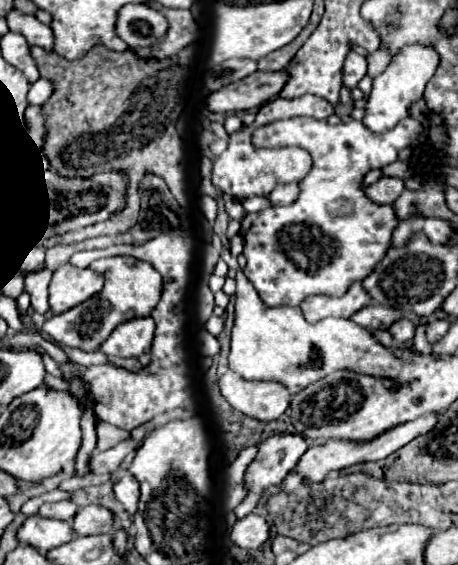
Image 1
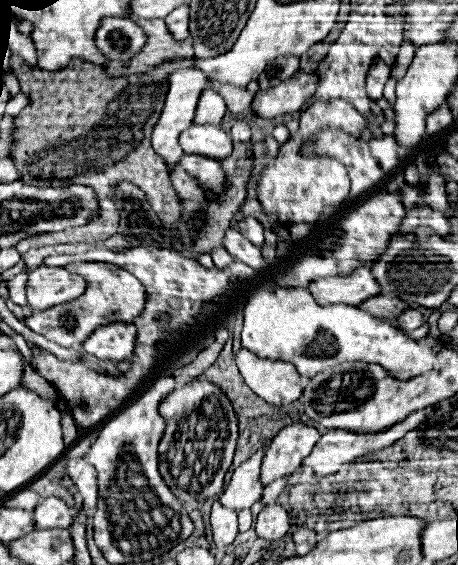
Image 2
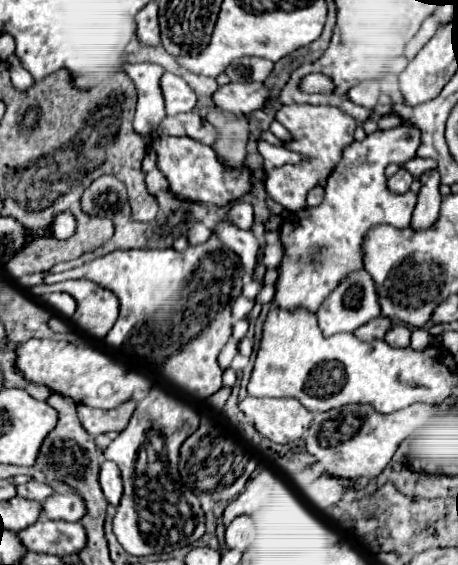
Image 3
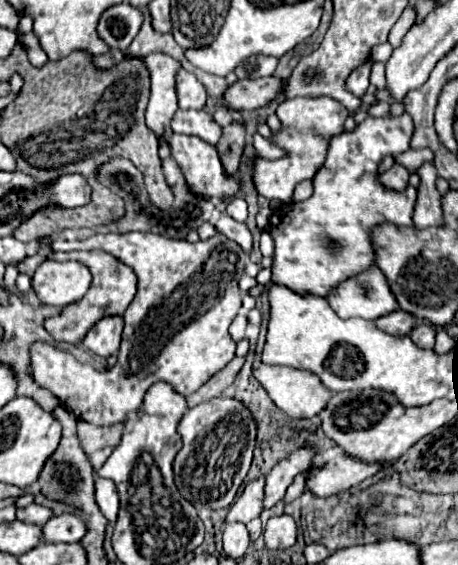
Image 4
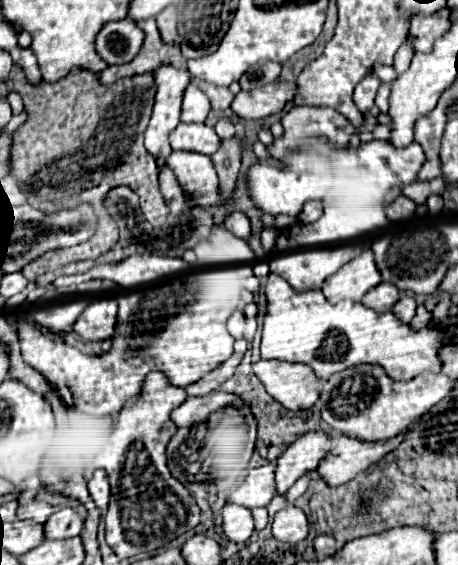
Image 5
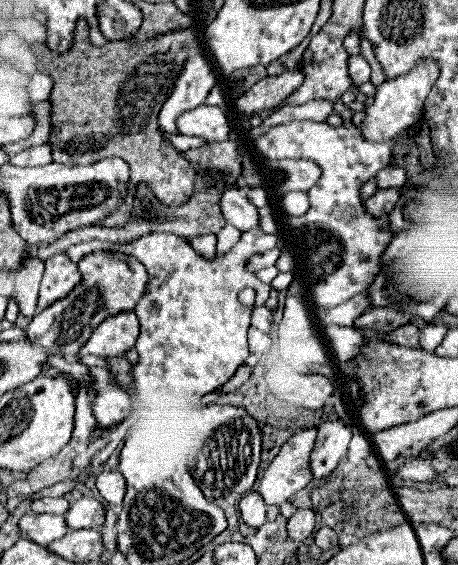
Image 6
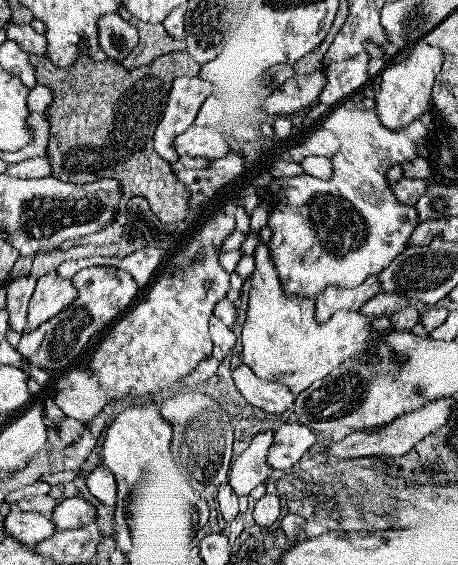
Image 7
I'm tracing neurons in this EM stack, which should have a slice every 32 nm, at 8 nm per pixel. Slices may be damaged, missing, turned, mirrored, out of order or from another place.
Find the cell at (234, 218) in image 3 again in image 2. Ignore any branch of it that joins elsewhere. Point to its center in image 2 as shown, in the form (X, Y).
(251, 228)

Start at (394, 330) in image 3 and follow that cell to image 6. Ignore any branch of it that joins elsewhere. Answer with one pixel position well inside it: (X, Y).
(408, 335)

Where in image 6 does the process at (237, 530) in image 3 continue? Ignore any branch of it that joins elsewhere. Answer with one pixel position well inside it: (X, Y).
(254, 513)

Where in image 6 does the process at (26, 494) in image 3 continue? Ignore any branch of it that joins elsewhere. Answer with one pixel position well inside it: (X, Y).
(58, 507)

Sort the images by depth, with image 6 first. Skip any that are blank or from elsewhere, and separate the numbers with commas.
6, 7, 1, 2, 5, 4, 3

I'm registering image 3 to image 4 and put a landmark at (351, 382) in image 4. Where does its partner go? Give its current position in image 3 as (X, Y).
(330, 399)

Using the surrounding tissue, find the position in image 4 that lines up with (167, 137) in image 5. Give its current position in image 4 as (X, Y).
(168, 121)

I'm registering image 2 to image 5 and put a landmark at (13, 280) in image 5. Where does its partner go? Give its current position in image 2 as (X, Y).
(5, 255)

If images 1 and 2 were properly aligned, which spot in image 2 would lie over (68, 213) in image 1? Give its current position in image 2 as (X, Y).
(41, 219)

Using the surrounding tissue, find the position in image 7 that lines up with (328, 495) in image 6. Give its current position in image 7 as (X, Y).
(292, 483)

